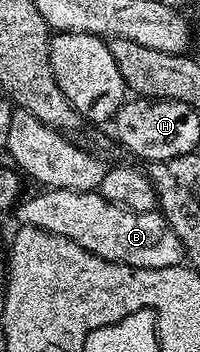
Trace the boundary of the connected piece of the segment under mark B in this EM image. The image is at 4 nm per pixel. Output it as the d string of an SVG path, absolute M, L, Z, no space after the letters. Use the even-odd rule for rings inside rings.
M46 189L38 192L42 193L27 201L22 199L17 202L16 214L18 213L22 225L31 225L66 237L89 253L94 253L105 261L113 261L115 265L131 265L133 269L159 269L183 264L184 250L180 239L161 212L134 212L133 215L128 215L128 208L118 211L118 206L110 207L110 201L104 203L104 196L98 191L85 193L71 189ZM102 205L118 213L116 221L112 221L112 229L110 221L106 221L106 231L102 231Z

